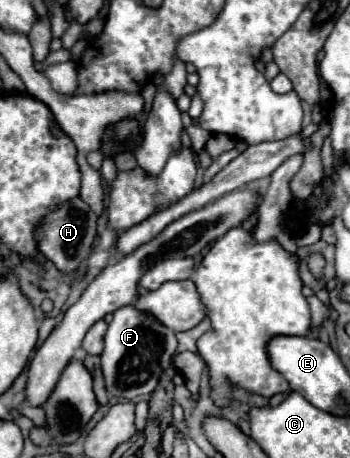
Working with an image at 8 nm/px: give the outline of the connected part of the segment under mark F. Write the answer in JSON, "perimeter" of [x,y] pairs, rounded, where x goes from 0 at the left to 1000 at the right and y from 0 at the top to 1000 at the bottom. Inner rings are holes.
{"perimeter":[[[351,668],[323,681],[323,703],[300,729],[300,760],[289,769],[289,808],[300,847],[317,869],[380,873],[403,860],[431,860],[454,834],[466,808],[489,795],[506,764],[500,725],[460,712],[426,686],[391,686],[380,668]]]}

